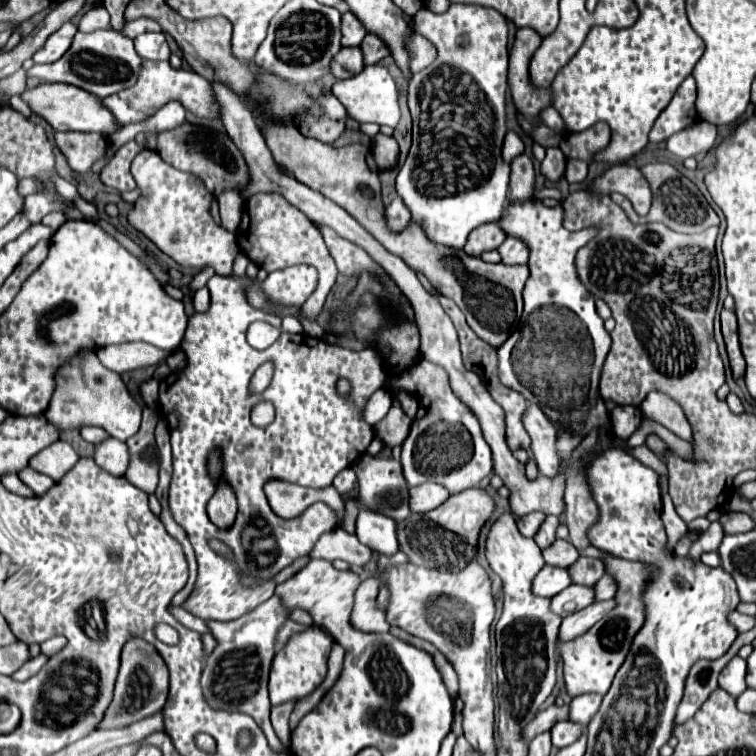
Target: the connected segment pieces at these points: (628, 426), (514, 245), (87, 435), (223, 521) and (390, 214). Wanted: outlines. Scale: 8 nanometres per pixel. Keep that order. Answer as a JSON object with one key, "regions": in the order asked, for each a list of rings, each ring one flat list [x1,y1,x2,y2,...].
{"regions":[[[617,405,610,412,610,421,612,421,612,427,614,427,612,433,614,433,616,437,628,439,628,437,638,429,642,419,643,415,638,407]],[[506,237,504,243,498,247,498,253,502,257,502,263,506,263,506,265,528,263,528,247,524,243,520,243,520,239]],[[82,427,80,435,82,435,82,439,86,439,90,443,100,443,108,437,108,433,104,433,104,429,100,429,100,427]],[[224,479,216,487,214,497,208,501,208,515,214,525,220,525,220,529,232,527,232,521,236,517,236,495]],[[396,197,388,207,386,207,386,225,388,225,388,229,392,231,392,233,400,233,400,231,404,231,404,227,408,225,408,221,410,221,410,213,408,213,408,209,406,209,406,205,402,203,402,199,400,197]]]}

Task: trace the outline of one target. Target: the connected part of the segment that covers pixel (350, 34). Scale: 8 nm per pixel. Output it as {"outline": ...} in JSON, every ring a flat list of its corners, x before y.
{"outline":[[348,11,342,15,342,25,340,25,340,31,342,31,342,47,358,47,360,41,364,39,366,31,362,29,360,21]]}

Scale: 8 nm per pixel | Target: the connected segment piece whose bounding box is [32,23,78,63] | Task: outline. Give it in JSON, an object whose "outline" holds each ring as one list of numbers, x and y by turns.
{"outline":[[64,23,56,33,52,33,44,47,32,57,36,63,52,63,52,61,58,61,66,51,68,51,68,45,72,43,72,37,76,33,76,25,72,23]]}

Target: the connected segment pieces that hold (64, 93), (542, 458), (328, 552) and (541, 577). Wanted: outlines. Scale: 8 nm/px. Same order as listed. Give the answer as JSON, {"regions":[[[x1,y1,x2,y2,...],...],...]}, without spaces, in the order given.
{"regions":[[[40,83,34,89,26,89,22,93,22,99,30,105,32,113,40,115,54,131,86,131,86,133,100,133,100,135,112,135,120,125,116,125,112,113,100,105,100,99,92,93,64,83]],[[528,405,528,413,524,415,524,427,530,433,532,439,532,455,538,463,538,469,542,475,546,477,556,477,560,473,560,455,556,453,556,427,550,423,550,419,542,413,542,409,538,409,538,405]],[[336,527,318,539,310,557,320,557,328,561,344,559,350,565,366,565,372,559,372,551,366,545,362,545,356,535,350,535,344,529]],[[544,565,532,581,532,593,538,597,554,597,562,589,570,585,570,577,566,569,556,569,552,565]]]}

